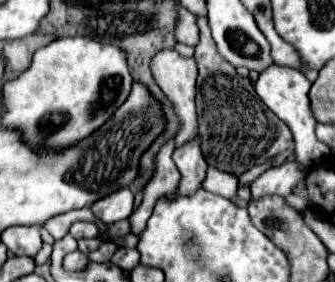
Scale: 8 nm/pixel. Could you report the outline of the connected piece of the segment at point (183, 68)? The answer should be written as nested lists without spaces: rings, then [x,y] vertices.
[[[164,49],[158,51],[152,59],[150,59],[150,69],[152,69],[152,77],[158,83],[158,87],[164,91],[164,95],[170,99],[174,113],[178,117],[178,133],[176,133],[176,145],[184,145],[186,141],[190,141],[190,137],[198,135],[198,127],[196,127],[196,77],[198,77],[198,67],[196,61],[192,57],[182,57],[178,55],[174,49]]]

